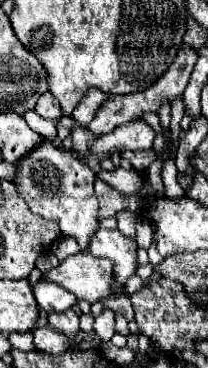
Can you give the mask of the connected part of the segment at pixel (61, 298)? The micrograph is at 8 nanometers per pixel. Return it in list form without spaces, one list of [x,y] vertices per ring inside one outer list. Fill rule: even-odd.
[[[40,279],[34,287],[34,297],[40,305],[40,309],[48,311],[48,313],[58,313],[58,311],[66,311],[76,303],[76,297],[70,291],[64,291],[64,287],[60,287],[58,283],[44,283],[44,279]]]

